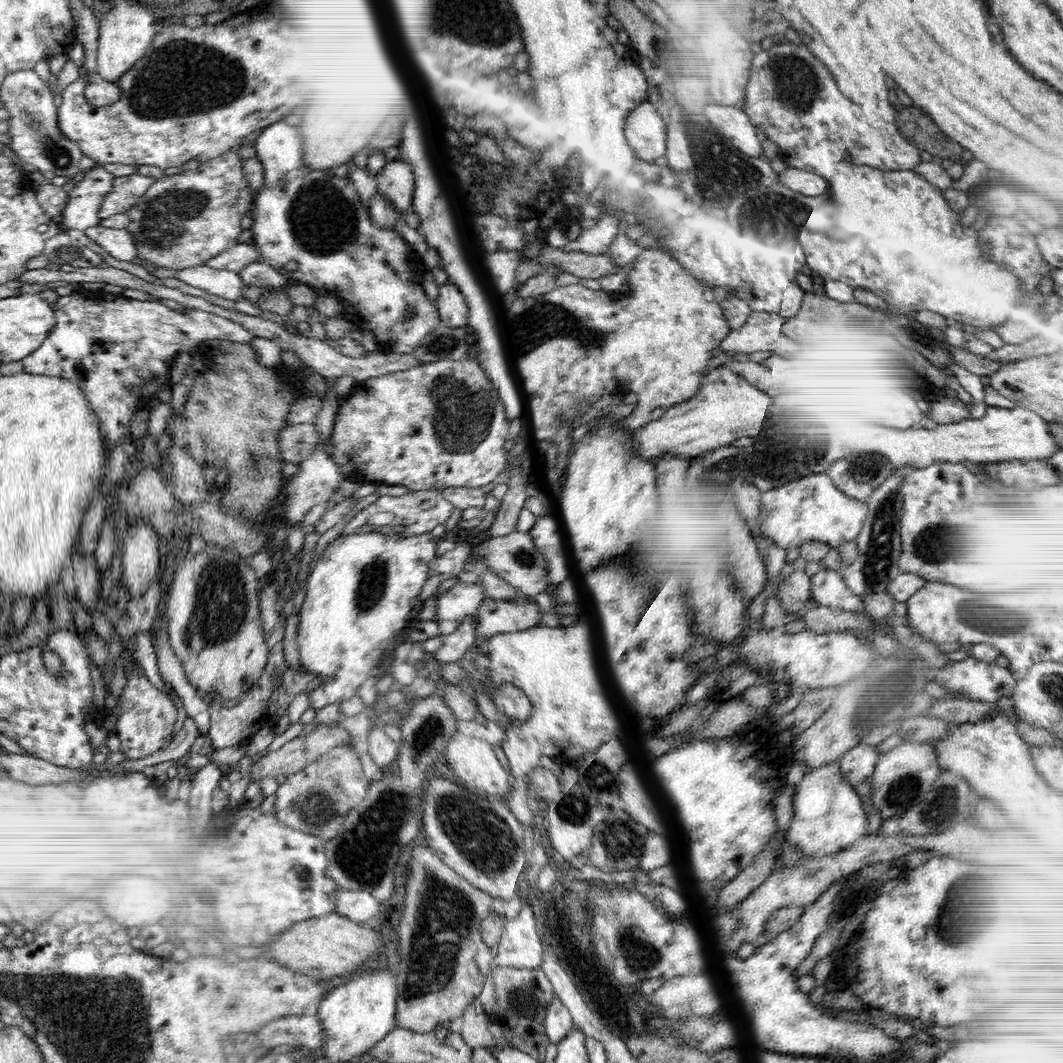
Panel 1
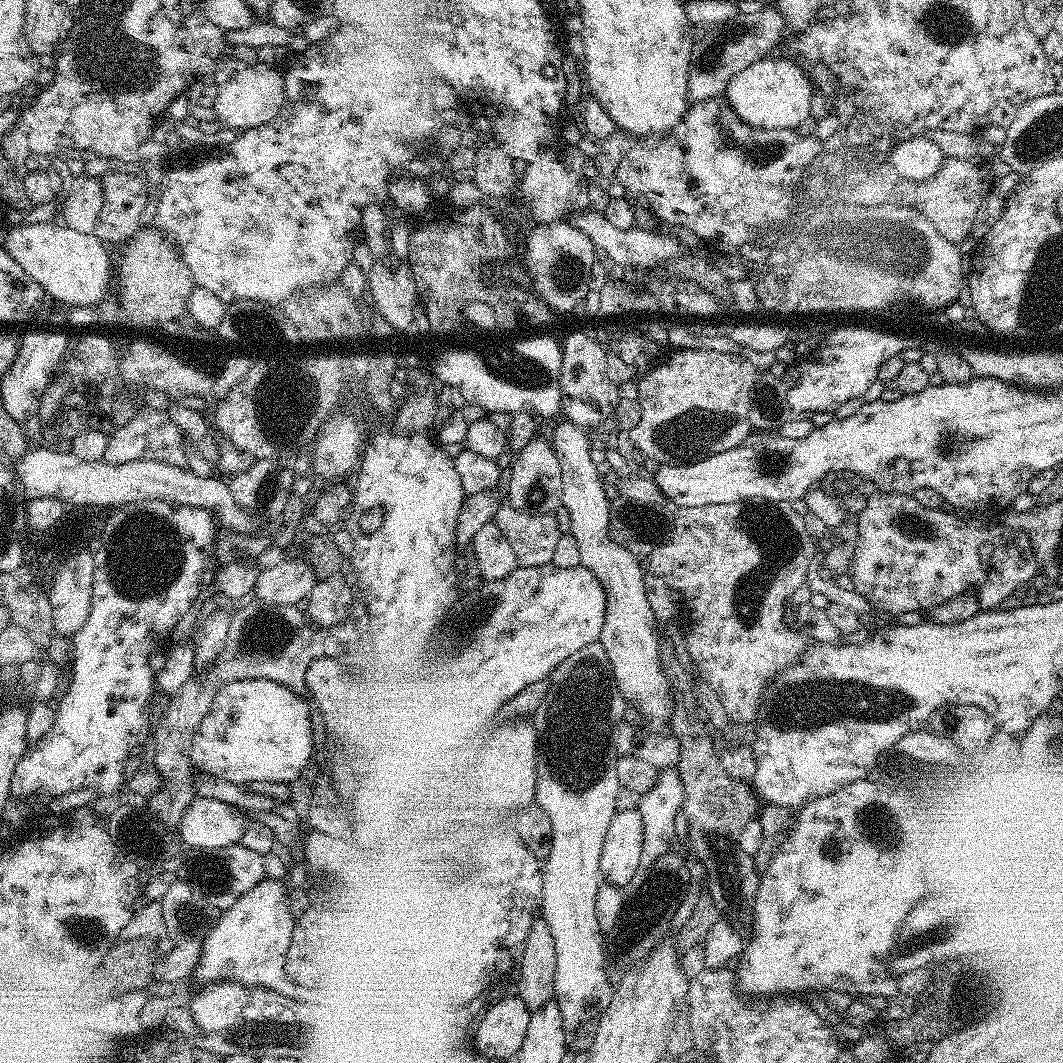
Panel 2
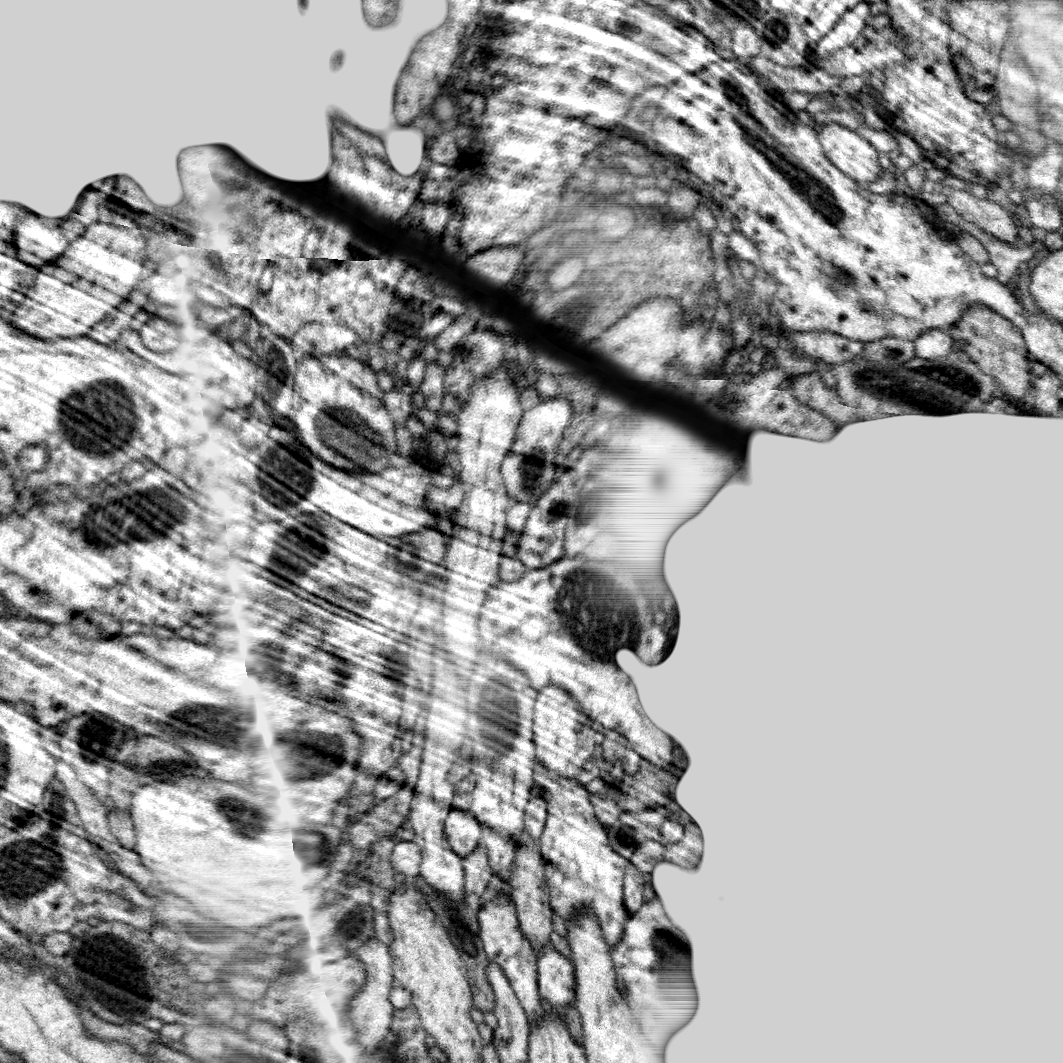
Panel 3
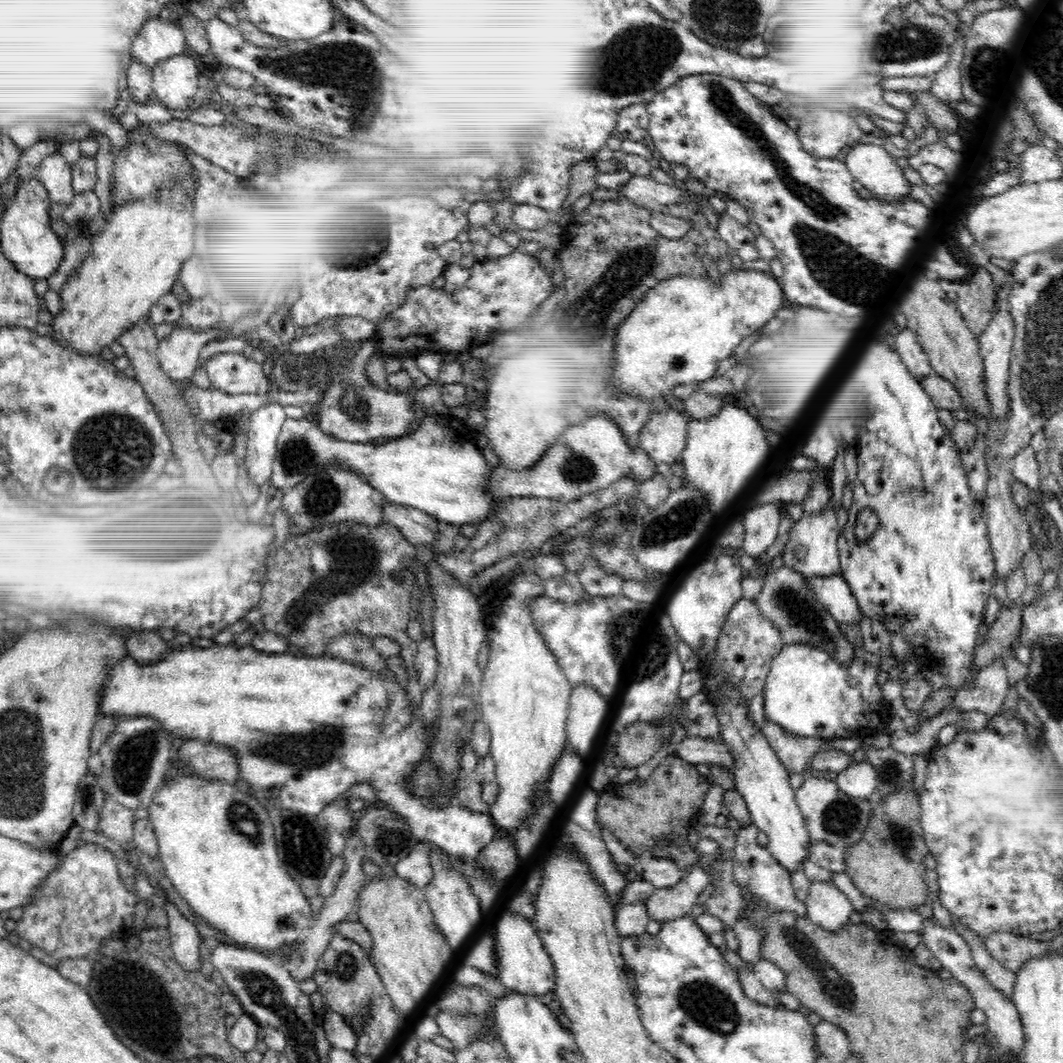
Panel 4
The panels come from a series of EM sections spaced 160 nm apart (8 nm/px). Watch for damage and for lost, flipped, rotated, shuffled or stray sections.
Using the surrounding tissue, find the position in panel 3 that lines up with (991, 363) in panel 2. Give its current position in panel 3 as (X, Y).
(67, 338)

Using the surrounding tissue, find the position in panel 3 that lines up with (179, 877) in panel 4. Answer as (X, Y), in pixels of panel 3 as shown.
(149, 847)

